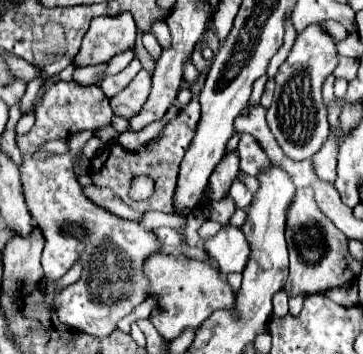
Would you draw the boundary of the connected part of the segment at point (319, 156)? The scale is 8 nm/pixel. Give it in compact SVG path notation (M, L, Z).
M331 132L329 142L313 156L313 170L319 180L323 182L335 182L335 144L337 144L337 134Z

